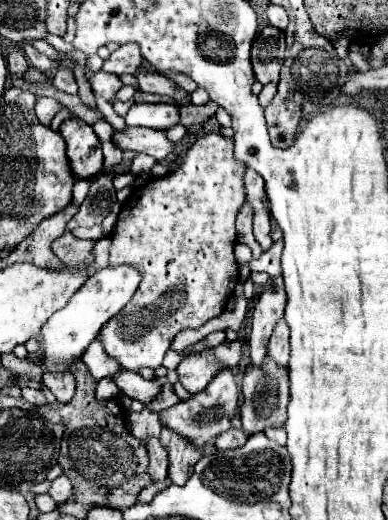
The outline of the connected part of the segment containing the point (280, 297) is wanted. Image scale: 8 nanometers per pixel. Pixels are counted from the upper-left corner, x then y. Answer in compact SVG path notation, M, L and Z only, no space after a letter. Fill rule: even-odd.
M282 277L272 279L272 283L266 287L264 293L260 293L254 311L252 311L252 333L250 333L250 359L252 365L260 367L266 357L266 345L268 339L276 327L276 323L282 319L284 313L284 283Z

